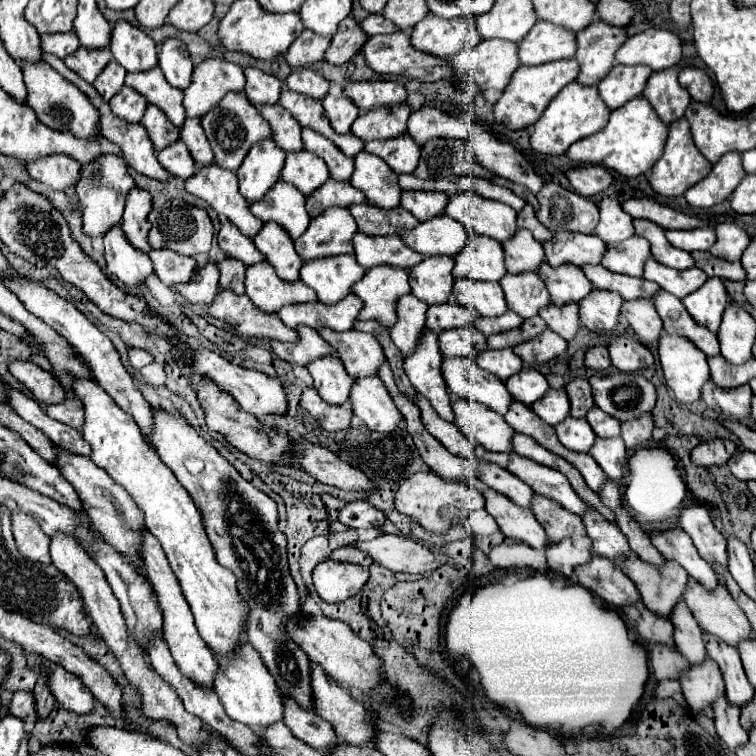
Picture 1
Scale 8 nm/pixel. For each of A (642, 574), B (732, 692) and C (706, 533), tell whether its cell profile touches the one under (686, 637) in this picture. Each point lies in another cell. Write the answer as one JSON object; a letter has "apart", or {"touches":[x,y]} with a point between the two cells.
{"A":{"touches":[674,607]},"B":{"touches":[705,645]},"C":"apart"}

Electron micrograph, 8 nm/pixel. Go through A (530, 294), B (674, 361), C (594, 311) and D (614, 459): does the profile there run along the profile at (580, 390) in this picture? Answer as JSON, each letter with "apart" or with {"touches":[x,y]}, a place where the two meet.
{"A":"apart","B":"apart","C":"apart","D":"apart"}

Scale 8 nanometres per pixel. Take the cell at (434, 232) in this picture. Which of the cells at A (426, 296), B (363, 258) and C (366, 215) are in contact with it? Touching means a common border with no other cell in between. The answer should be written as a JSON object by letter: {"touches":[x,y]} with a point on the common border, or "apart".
{"A":{"touches":[439,255]},"B":{"touches":[410,247]},"C":{"touches":[410,228]}}

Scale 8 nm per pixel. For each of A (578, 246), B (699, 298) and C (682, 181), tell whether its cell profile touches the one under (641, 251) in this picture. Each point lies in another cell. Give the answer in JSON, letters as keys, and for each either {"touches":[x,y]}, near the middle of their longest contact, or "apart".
{"A":{"touches":[604,254]},"B":"apart","C":"apart"}

